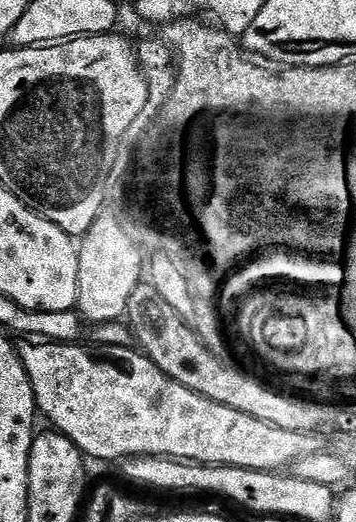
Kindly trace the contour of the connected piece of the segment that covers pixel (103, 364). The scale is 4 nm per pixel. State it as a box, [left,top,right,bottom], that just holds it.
[16,340,323,471]

